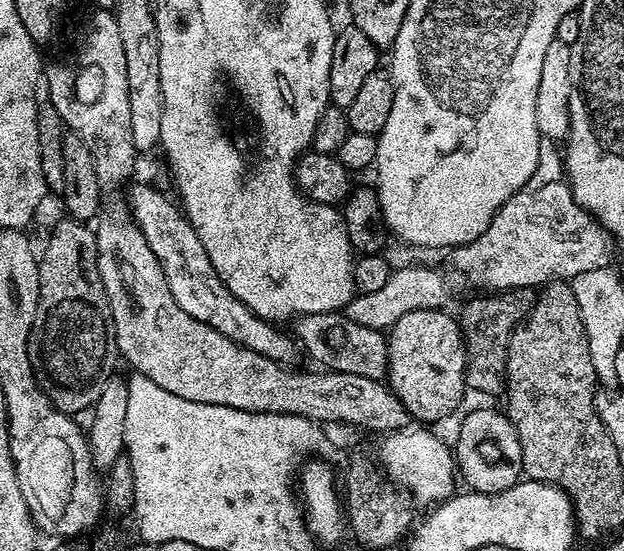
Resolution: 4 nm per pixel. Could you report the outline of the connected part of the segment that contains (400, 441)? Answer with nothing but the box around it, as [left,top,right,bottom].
[376,427,456,507]

